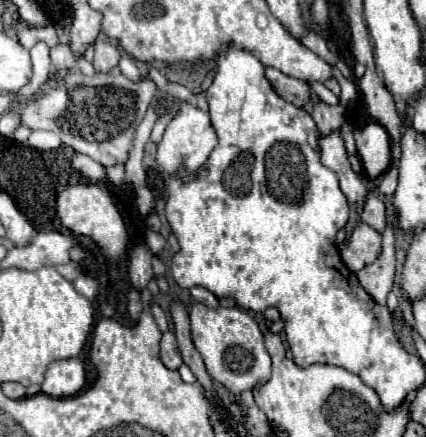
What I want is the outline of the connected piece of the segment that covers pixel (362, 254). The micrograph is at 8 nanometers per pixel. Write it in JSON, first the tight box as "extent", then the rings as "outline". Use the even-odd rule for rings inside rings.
{"extent":[340,221,382,273],"outline":[[[362,221],[354,227],[348,241],[340,247],[340,257],[352,273],[374,263],[380,253],[382,253],[382,235]]]}

